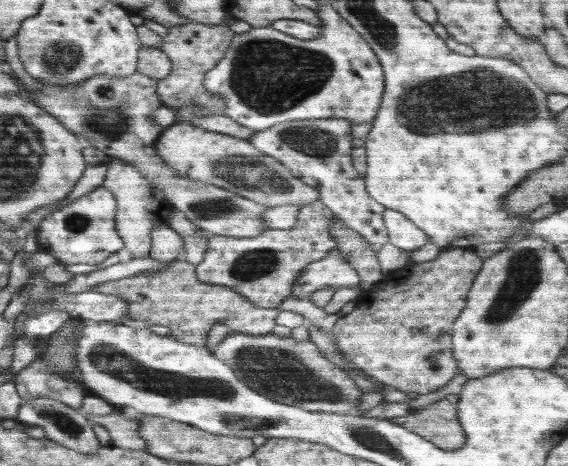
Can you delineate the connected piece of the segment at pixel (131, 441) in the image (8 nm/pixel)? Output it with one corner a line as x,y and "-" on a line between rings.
114,413
86,415
92,425
102,425
109,432
111,445
128,450
145,450
146,441
141,437
139,421
127,421

